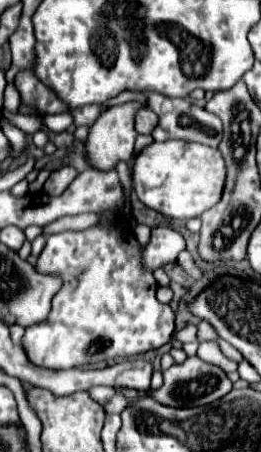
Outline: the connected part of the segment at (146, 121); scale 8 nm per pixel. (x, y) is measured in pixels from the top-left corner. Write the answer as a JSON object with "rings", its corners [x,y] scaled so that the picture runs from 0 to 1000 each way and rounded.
{"rings":[[[536,239],[513,257],[513,283],[529,296],[575,296],[605,274],[605,257],[575,239]]]}

